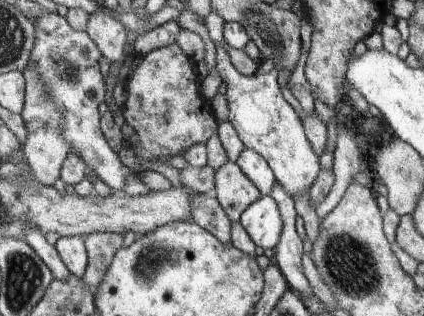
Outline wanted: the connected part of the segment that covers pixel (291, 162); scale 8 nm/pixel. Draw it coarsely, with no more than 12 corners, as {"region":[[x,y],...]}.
{"region":[[216,45],[229,121],[294,201],[319,157],[277,70],[243,75]]}

